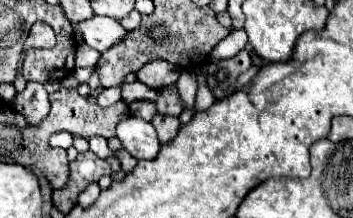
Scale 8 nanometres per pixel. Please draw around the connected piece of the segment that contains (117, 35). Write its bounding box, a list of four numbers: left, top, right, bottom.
[78,16,126,52]

